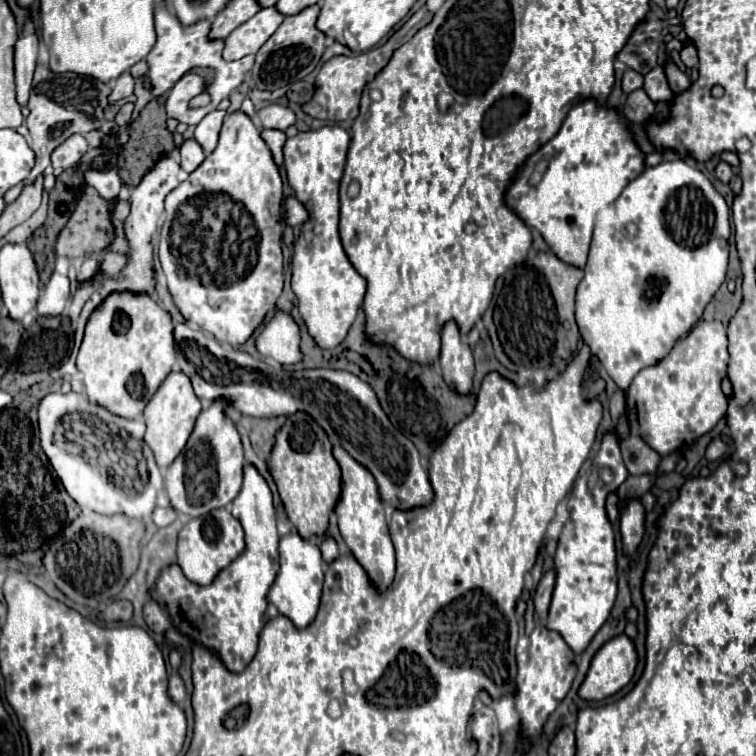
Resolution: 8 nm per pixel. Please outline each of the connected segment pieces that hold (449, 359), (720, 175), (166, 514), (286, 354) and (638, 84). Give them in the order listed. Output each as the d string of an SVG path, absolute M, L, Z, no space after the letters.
M447 321L441 331L441 371L445 383L459 391L469 393L473 385L473 353L469 343L461 337L455 321Z
M719 161L717 169L715 169L715 176L721 181L721 183L727 185L733 177L733 169L729 164L725 163L725 161Z
M157 507L155 513L153 513L153 521L155 521L157 527L167 527L167 525L171 525L175 519L177 519L177 513L175 513L173 509L169 509L169 507L167 507L167 509Z
M275 309L271 321L255 339L255 349L261 357L271 357L281 365L297 365L303 361L301 329L289 313Z
M627 69L625 75L623 75L623 93L629 95L631 91L641 89L641 87L643 87L643 75L639 75L639 73Z

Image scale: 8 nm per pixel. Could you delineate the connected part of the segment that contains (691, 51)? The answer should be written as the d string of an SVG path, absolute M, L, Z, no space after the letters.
M691 41L683 47L683 51L681 51L681 61L687 65L687 68L698 66L697 51L695 51L695 47L691 45Z

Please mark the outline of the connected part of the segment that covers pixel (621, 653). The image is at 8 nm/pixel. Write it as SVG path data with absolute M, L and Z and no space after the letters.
M627 635L607 641L591 661L589 673L579 689L587 701L601 701L625 687L637 669L637 651Z

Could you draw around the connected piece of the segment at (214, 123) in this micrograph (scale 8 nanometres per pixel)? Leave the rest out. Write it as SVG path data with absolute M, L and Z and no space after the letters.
M213 111L207 117L203 117L203 121L195 129L195 141L203 147L205 155L209 155L213 147L217 147L217 135L221 131L223 117L225 117L225 111Z

